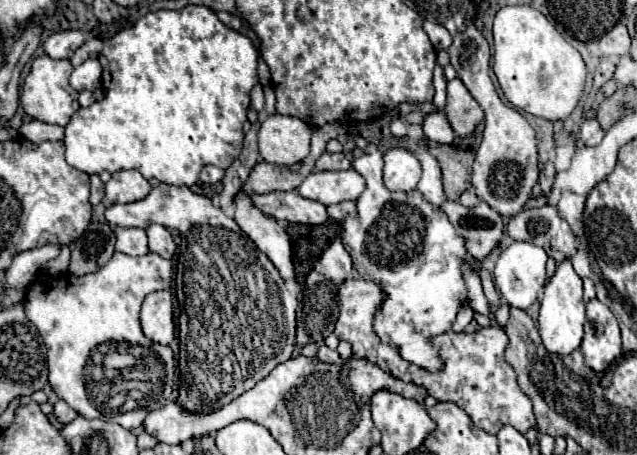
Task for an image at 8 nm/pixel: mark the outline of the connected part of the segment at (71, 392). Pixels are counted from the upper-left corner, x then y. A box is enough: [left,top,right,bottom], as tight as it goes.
[26,253,176,429]

